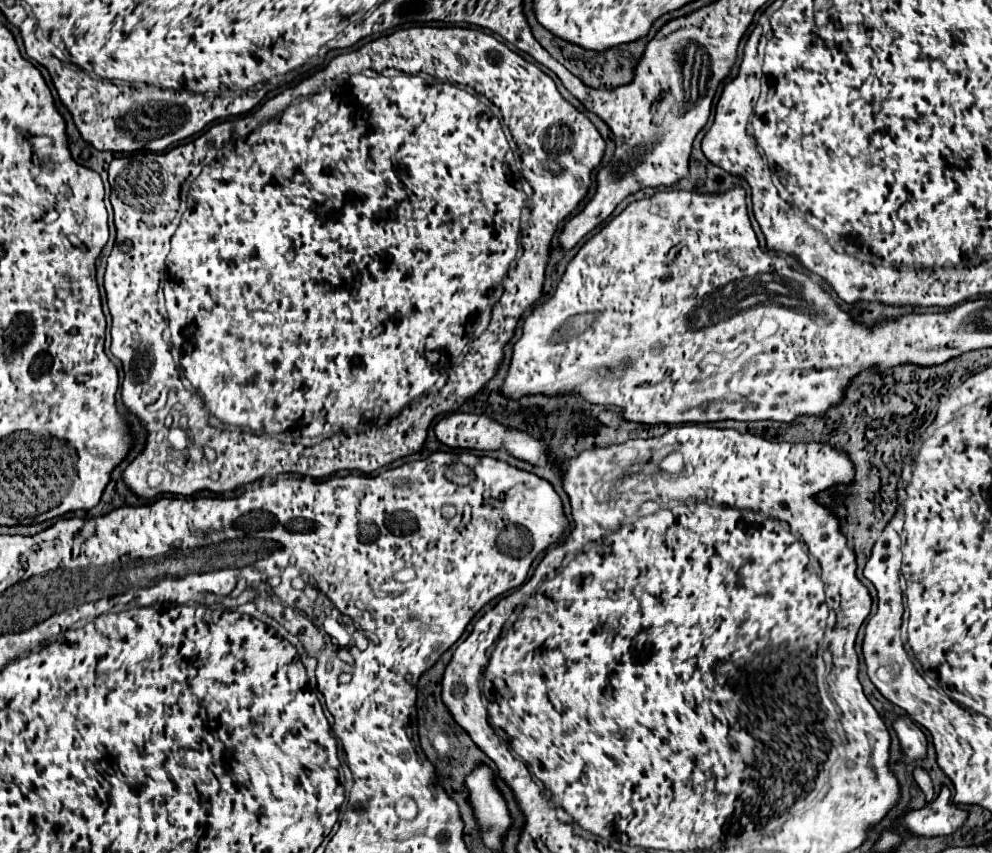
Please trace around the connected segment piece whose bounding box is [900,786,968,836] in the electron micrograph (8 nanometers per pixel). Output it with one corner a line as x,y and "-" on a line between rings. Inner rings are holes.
944,786
942,792
922,810
908,812
900,824
906,824
908,834
920,834
920,836
948,836
956,832
964,822
968,814
950,800
948,788

